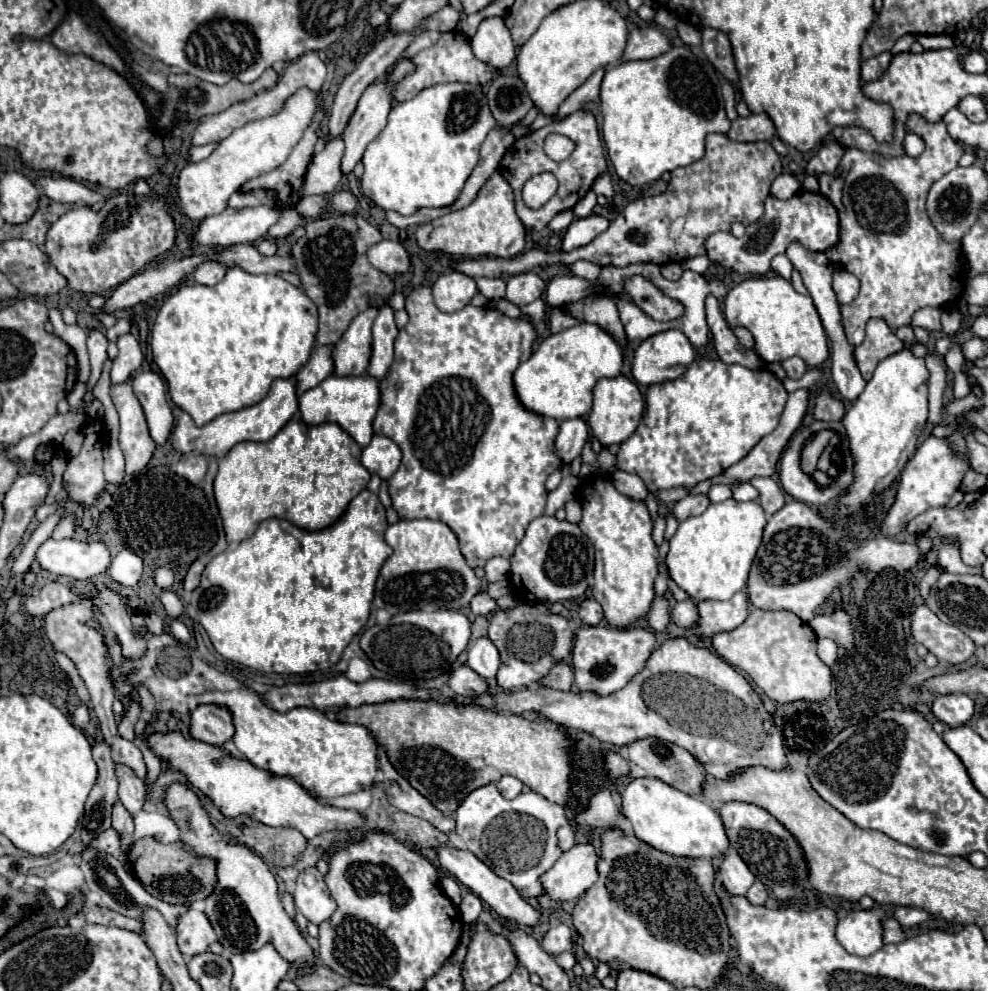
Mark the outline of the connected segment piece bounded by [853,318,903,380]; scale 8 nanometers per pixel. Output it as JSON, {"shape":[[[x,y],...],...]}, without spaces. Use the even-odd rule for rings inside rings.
{"shape":[[[871,318],[865,326],[865,340],[853,348],[861,376],[869,380],[879,360],[883,360],[883,356],[889,356],[891,352],[899,352],[899,348],[903,348],[903,342],[891,332],[887,322],[883,322],[881,318]]]}

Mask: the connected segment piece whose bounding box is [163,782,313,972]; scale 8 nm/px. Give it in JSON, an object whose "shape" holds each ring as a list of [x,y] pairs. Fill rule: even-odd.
{"shape":[[[181,782],[169,784],[163,796],[163,804],[169,810],[169,818],[181,832],[179,842],[183,846],[189,846],[195,856],[207,856],[217,862],[217,884],[205,898],[203,912],[209,918],[221,946],[229,954],[239,954],[249,952],[251,948],[259,950],[263,944],[271,942],[285,960],[291,960],[291,964],[299,966],[301,972],[311,972],[313,950],[299,934],[293,918],[287,916],[277,892],[277,880],[263,858],[245,844],[239,844],[219,832],[211,824],[209,812],[201,804],[199,796],[189,786]]]}

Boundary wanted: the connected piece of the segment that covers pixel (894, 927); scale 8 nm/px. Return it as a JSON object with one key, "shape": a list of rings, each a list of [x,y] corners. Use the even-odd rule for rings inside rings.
{"shape":[[[889,916],[885,920],[883,928],[885,928],[885,938],[883,938],[885,944],[897,944],[897,942],[903,942],[905,940],[905,932],[903,932],[901,924],[893,916]]]}

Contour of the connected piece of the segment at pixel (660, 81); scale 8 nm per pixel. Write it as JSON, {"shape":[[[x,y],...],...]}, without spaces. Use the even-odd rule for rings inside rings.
{"shape":[[[673,46],[657,58],[629,60],[607,68],[601,82],[601,114],[609,160],[613,162],[617,176],[631,186],[655,182],[663,172],[673,172],[679,166],[701,160],[705,156],[705,136],[711,132],[727,132],[731,128],[715,68],[685,46]]]}

